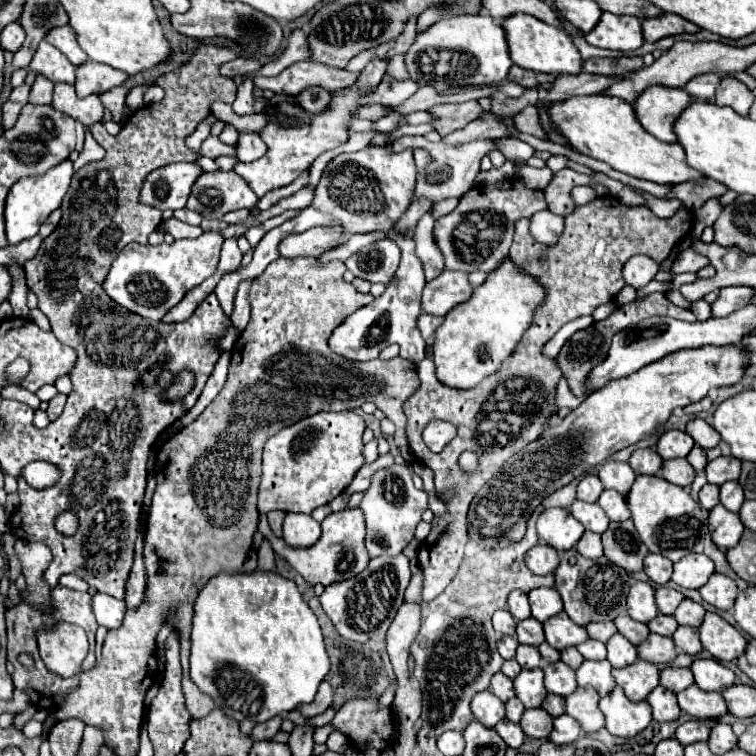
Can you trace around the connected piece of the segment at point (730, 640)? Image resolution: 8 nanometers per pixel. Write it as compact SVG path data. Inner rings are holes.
M706 613L700 625L700 641L702 647L720 661L734 661L746 649L744 635L716 613Z

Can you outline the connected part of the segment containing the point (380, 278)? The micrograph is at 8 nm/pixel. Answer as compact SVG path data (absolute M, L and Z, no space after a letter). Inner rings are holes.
M382 239L382 241L362 247L352 257L348 257L344 263L348 271L354 273L354 277L366 279L370 283L386 285L398 269L400 249L392 239Z

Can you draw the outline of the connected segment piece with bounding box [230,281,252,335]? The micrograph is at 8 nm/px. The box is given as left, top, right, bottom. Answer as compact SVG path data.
M252 281L240 283L236 294L234 309L232 315L230 315L232 325L236 327L238 335L246 329L246 325L248 325L248 321L250 321L250 303L248 303L248 299L246 299L246 295L248 295L248 291L250 291L250 285L252 285Z

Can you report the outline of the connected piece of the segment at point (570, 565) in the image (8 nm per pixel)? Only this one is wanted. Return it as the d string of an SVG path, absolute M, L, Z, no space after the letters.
M576 549L562 551L560 565L556 569L556 591L564 601L564 611L578 625L588 625L592 621L612 621L626 613L626 595L630 587L630 573L622 567L610 563L606 557L586 559L578 555Z

